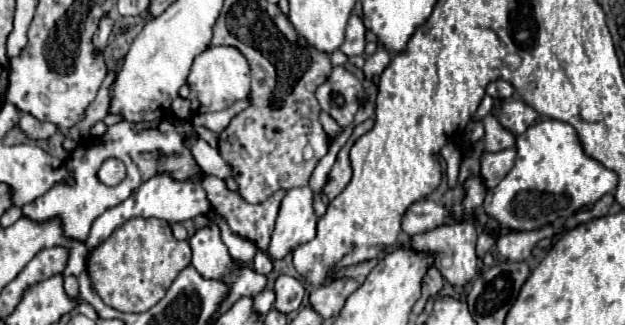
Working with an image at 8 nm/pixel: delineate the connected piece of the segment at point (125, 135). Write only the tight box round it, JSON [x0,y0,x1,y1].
[23,119,195,243]

